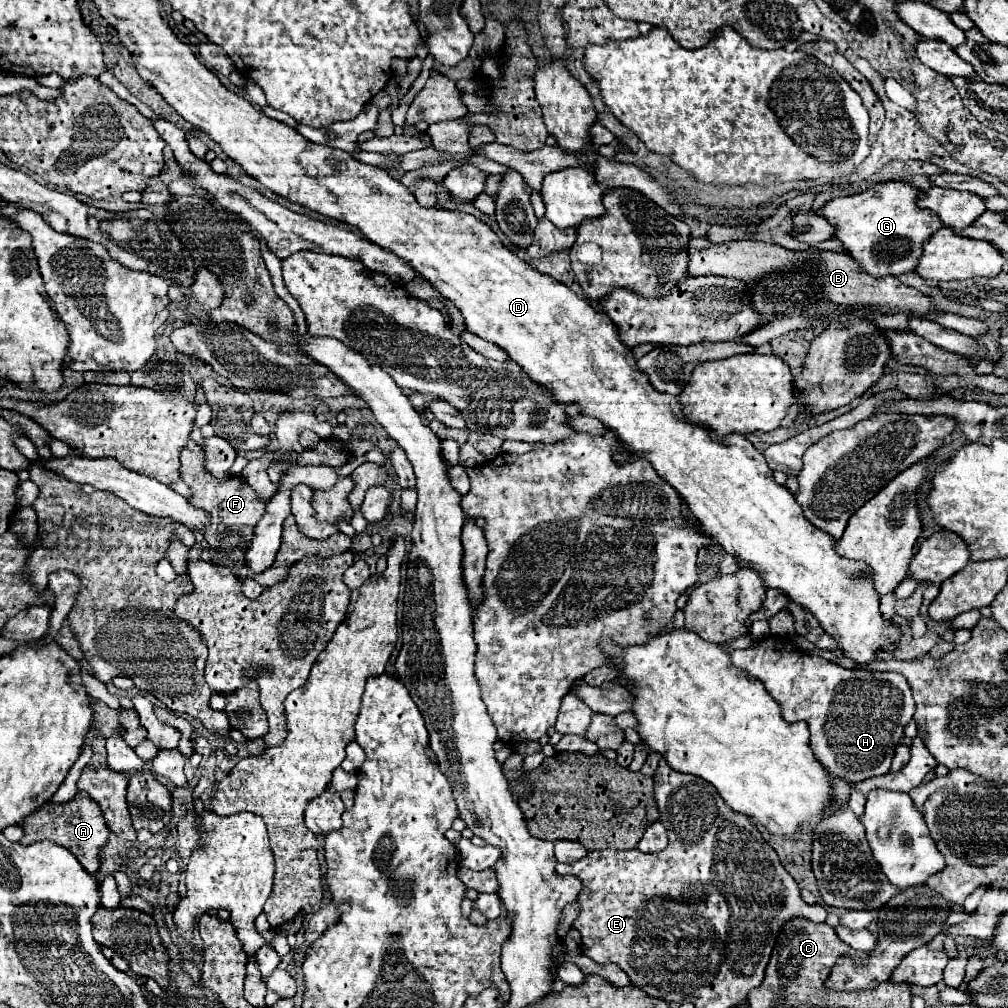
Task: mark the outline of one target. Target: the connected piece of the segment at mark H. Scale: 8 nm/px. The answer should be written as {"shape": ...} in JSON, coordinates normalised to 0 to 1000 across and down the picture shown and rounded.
{"shape":[[[758,633],[754,641],[726,647],[728,661],[740,665],[746,673],[754,675],[762,688],[774,698],[780,716],[800,716],[804,722],[804,742],[812,756],[823,770],[839,776],[855,776],[883,764],[887,744],[897,728],[897,720],[907,710],[907,694],[903,679],[895,669],[865,667],[865,665],[839,665],[813,651],[796,649],[780,633]]]}

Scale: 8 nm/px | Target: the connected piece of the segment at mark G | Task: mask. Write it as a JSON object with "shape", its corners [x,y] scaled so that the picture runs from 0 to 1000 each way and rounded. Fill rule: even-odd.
{"shape":[[[883,179],[883,181],[867,183],[855,192],[825,196],[810,212],[819,216],[825,222],[827,234],[835,240],[835,246],[853,262],[853,266],[859,272],[871,274],[871,276],[873,274],[893,274],[893,272],[907,268],[907,264],[911,262],[911,256],[915,252],[917,238],[921,238],[929,228],[935,226],[935,220],[931,218],[931,214],[927,210],[919,210],[919,208],[911,206],[909,192],[911,192],[911,188],[907,185],[903,185],[899,181]]]}

